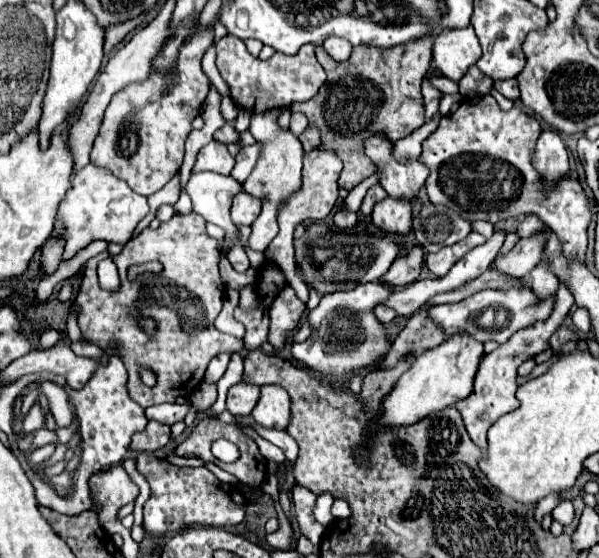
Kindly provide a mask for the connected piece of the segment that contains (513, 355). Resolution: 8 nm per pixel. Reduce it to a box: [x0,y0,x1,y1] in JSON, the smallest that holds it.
[454,285,574,451]

